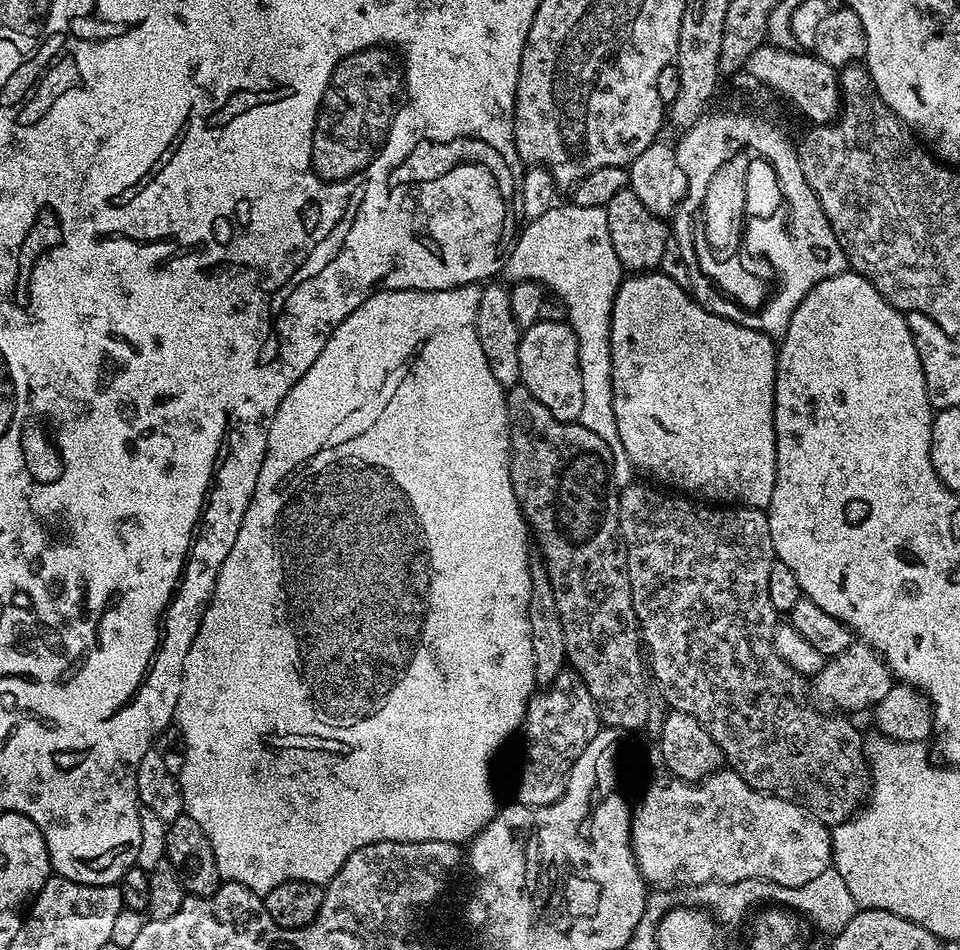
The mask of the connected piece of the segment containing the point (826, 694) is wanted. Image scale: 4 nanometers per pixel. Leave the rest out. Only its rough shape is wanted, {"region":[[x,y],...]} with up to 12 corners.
{"region":[[868,644],[825,659],[810,688],[844,714],[875,709],[892,671]]}

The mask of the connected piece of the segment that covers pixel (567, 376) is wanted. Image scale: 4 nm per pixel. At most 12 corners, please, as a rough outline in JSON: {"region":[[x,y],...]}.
{"region":[[571,324],[523,329],[520,379],[554,414],[579,421],[582,370]]}

